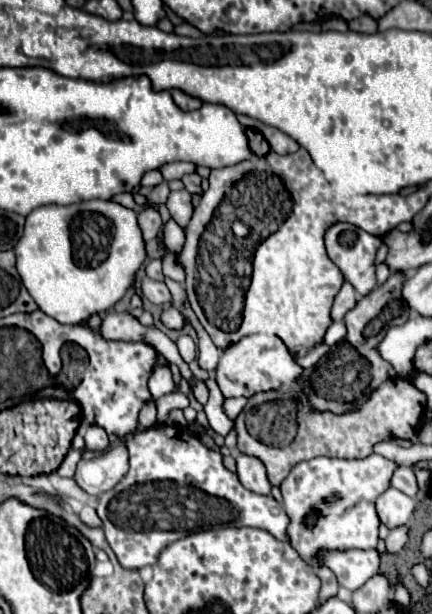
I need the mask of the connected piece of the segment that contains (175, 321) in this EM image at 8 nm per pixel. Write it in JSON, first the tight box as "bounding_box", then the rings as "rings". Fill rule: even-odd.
{"bounding_box":[160,307,184,329],"rings":[[[174,307],[164,309],[164,311],[160,313],[160,321],[162,321],[166,327],[170,327],[170,329],[182,329],[182,327],[184,327],[184,317],[182,317],[182,313],[180,313],[178,309],[174,309]]]}

